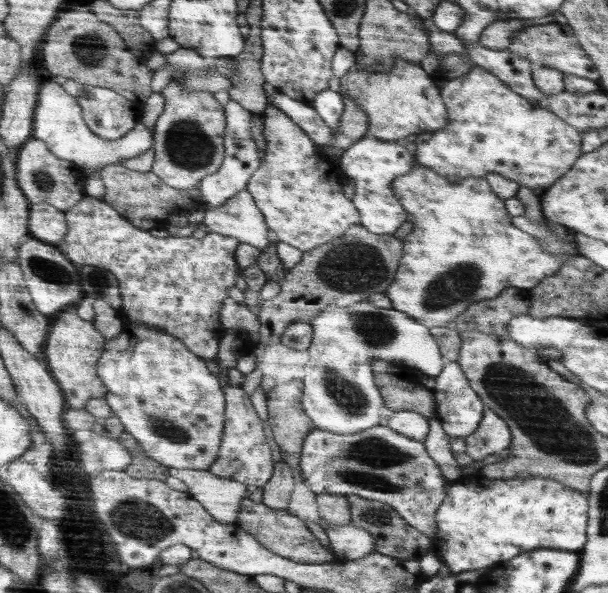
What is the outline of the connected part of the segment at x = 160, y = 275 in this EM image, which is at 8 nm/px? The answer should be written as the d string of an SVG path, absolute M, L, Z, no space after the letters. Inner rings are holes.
M88 196L81 198L72 209L66 210L65 218L68 220L68 232L64 240L55 246L76 265L101 266L117 277L121 295L124 297L124 306L119 310L123 321L130 319L136 323L146 323L146 327L179 338L199 358L206 361L217 359L221 338L224 336L218 318L220 309L224 300L229 298L229 291L236 287L236 277L241 271L236 257L239 245L237 238L213 232L207 232L201 239L192 235L187 237L169 235L166 238L159 238L153 236L150 231L134 226L106 201Z

